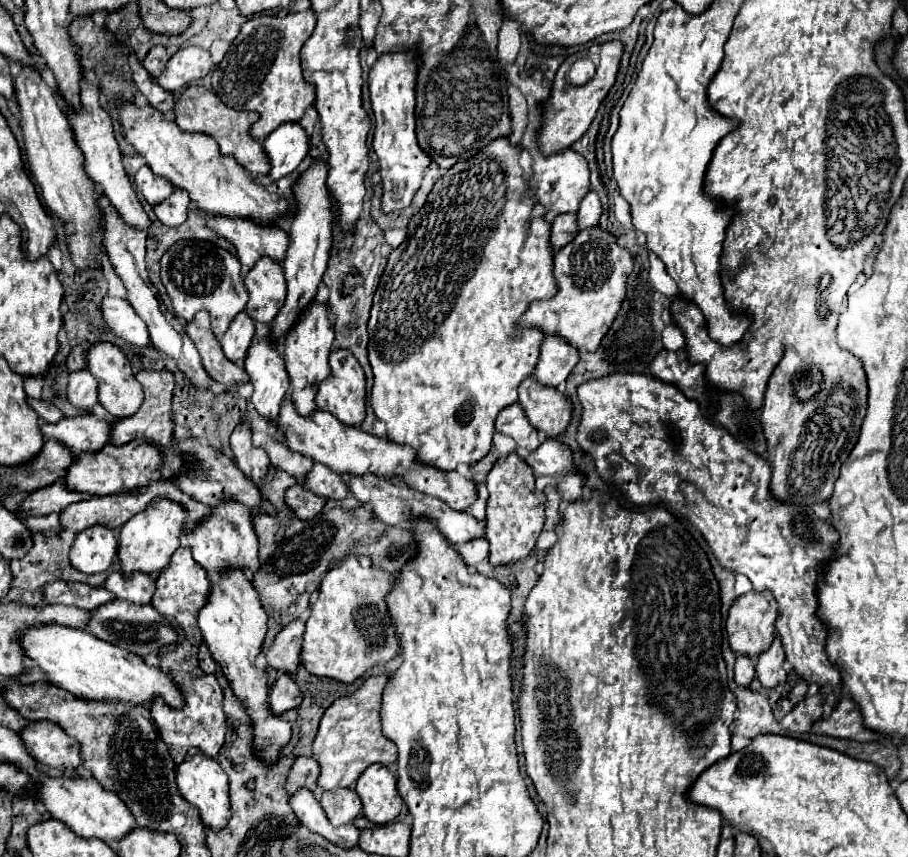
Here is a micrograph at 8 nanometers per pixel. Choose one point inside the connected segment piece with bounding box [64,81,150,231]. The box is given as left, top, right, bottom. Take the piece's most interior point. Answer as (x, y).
(93, 132)

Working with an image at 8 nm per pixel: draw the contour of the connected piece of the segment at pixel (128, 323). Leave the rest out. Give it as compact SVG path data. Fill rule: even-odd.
M104 297L102 299L102 317L104 317L104 323L108 325L108 329L114 335L122 337L124 341L138 345L138 347L150 345L146 323L142 319L138 319L134 307L130 307L130 303L126 299Z

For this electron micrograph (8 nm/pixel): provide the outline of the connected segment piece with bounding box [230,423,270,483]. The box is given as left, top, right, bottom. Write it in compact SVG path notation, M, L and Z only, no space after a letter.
M246 423L238 425L230 437L230 443L232 443L232 451L236 455L234 459L236 459L238 469L254 483L264 479L268 473L268 467L270 467L270 459L262 449L252 445L250 425L246 425Z

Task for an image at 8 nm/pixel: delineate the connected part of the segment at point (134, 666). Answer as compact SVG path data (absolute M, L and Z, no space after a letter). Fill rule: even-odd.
M58 623L34 625L26 627L18 639L26 657L30 657L54 685L70 691L76 697L96 701L120 699L132 705L148 705L154 695L160 695L168 705L182 707L178 687L174 687L174 683L158 667L148 667L138 655L88 635L86 631L62 627Z

